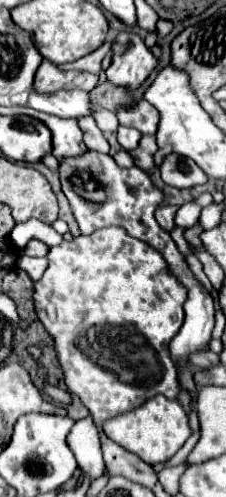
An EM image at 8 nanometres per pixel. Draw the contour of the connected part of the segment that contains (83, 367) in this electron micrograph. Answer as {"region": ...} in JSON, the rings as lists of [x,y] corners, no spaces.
{"region":[[[106,227],[88,237],[80,235],[52,247],[48,261],[50,265],[42,279],[34,283],[36,313],[54,339],[68,391],[82,399],[96,425],[140,407],[154,395],[176,399],[180,395],[180,383],[168,343],[184,323],[182,305],[186,301],[186,289],[172,277],[172,273],[168,273],[164,257],[160,257],[148,243],[124,233],[124,229]]]}

